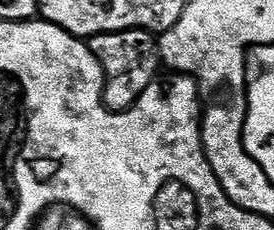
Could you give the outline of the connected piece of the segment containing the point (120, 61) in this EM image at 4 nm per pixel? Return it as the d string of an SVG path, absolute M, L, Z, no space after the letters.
M135 28L111 32L101 36L91 37L87 46L94 54L94 58L102 66L104 75L104 106L110 112L127 112L142 98L146 86L150 86L158 79L162 61L160 59L160 46L153 33Z

